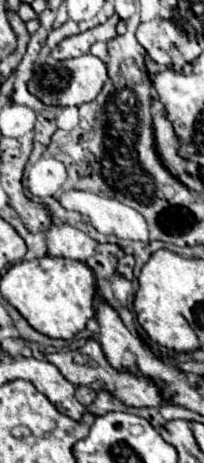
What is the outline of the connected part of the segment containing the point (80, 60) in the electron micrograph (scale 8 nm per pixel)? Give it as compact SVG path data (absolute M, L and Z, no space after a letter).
M87 53L87 55L81 55L81 57L57 61L55 65L45 63L43 69L37 71L33 75L33 79L29 81L29 91L37 99L41 99L45 105L63 105L63 107L65 105L75 105L75 107L79 107L83 103L93 101L101 93L105 81L107 81L105 63L99 57Z

